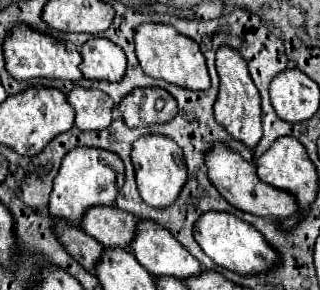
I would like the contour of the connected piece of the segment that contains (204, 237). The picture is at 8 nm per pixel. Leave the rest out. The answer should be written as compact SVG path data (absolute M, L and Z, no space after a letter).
M204 212L194 226L194 240L216 264L234 270L236 274L256 274L262 270L272 270L278 264L278 254L274 254L266 240L262 240L262 234L258 234L254 226L228 212Z

